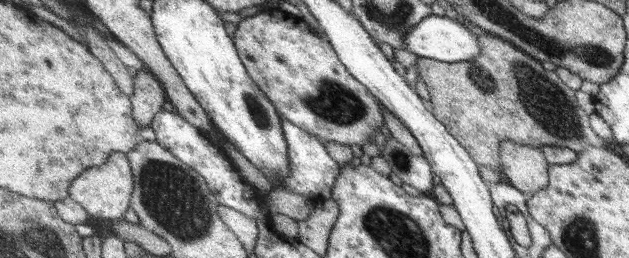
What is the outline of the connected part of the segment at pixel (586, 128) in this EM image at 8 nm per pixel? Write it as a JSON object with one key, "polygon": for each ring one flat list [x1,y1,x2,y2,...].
{"polygon":[[478,31,477,38,482,53,475,61,448,64,439,60,418,58,417,70,419,78,425,82,428,89,432,113,444,123,449,133,468,149,479,166,503,169,500,146,509,141,540,149,545,146,565,147,578,153,591,147,607,147,608,142,600,138,592,128,590,115,579,106,575,90,569,88,556,71,548,72,541,61,535,60,500,37]]}

